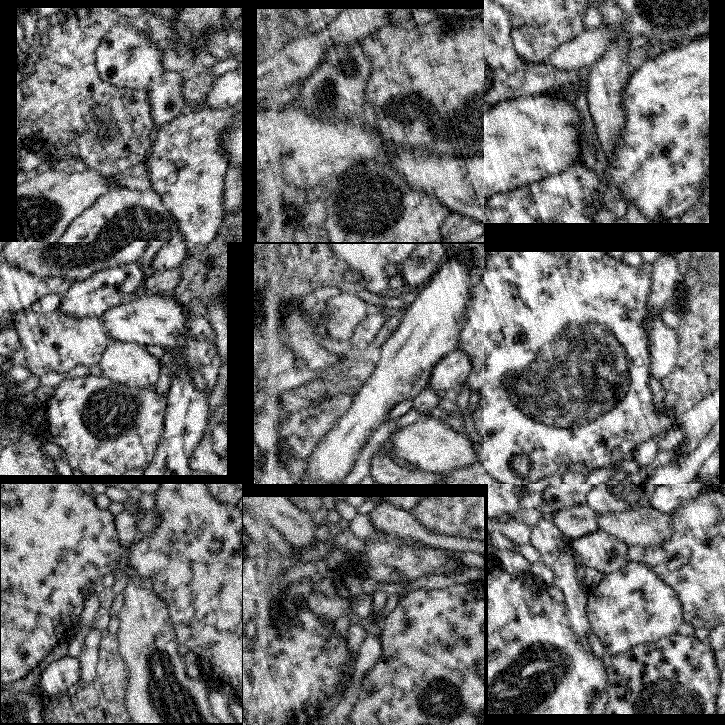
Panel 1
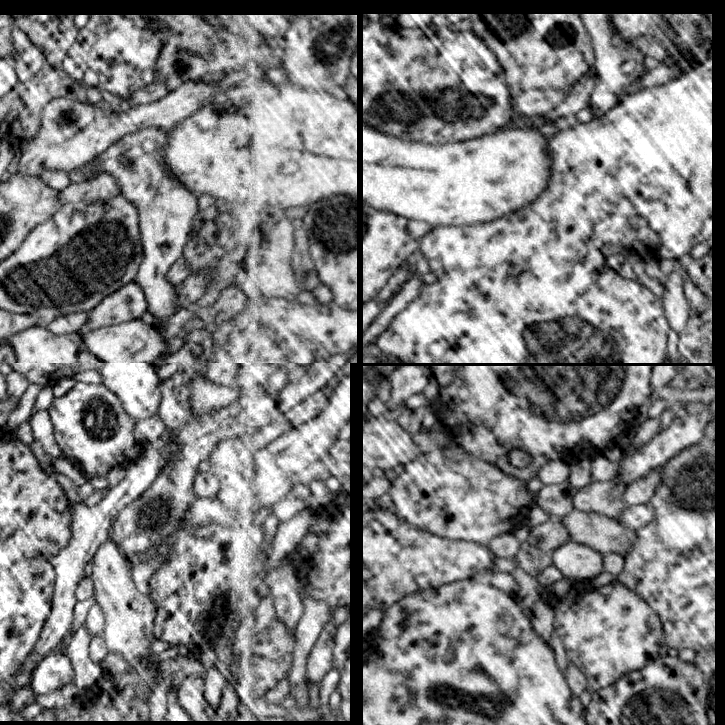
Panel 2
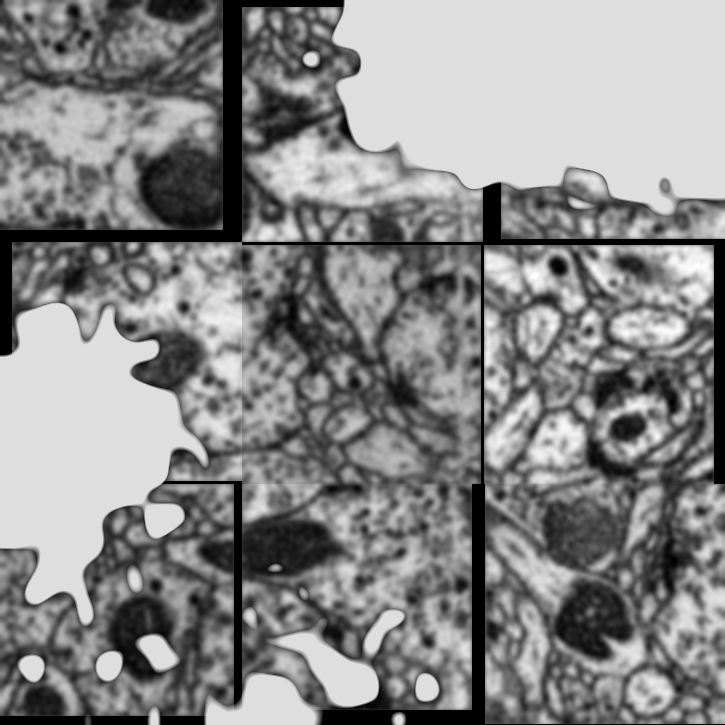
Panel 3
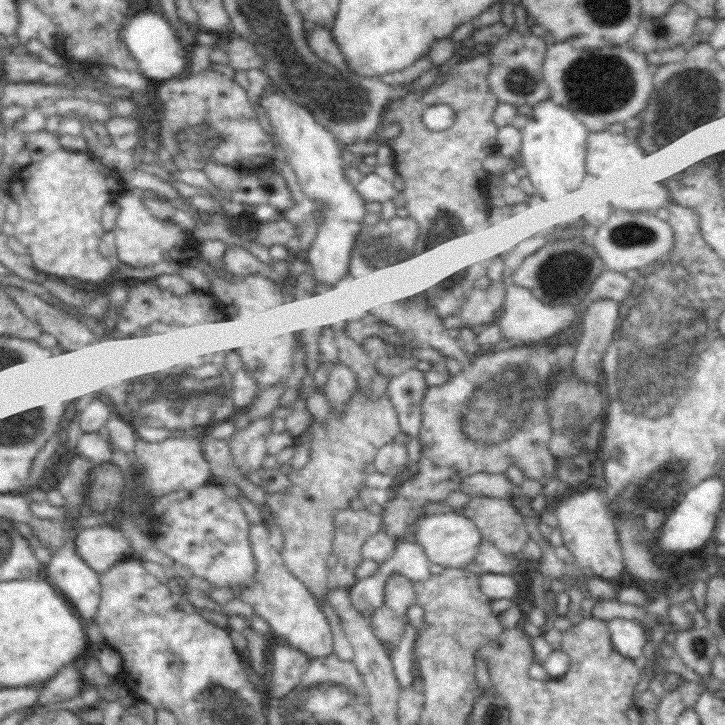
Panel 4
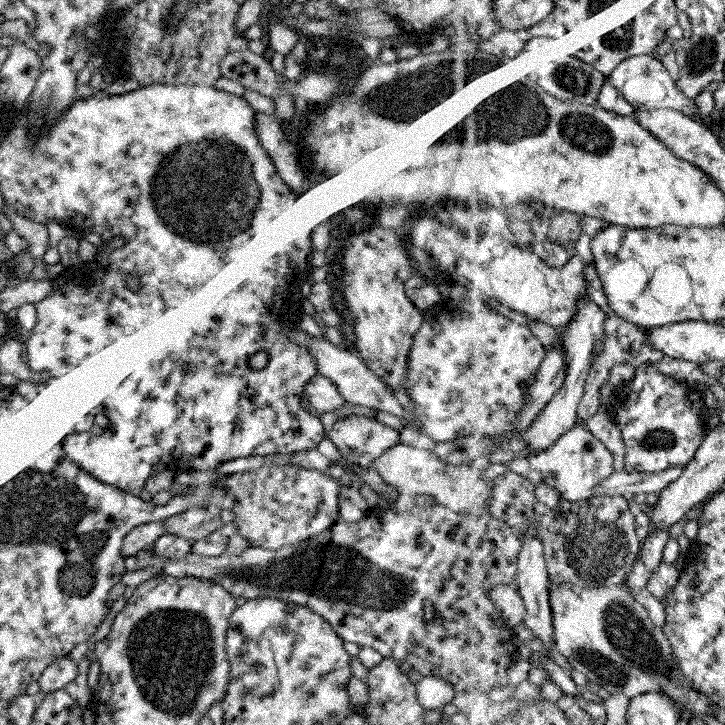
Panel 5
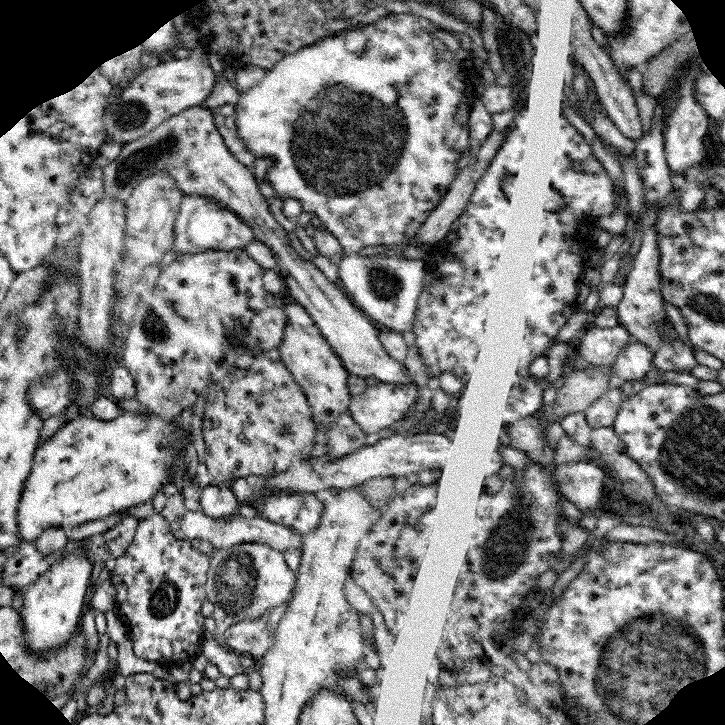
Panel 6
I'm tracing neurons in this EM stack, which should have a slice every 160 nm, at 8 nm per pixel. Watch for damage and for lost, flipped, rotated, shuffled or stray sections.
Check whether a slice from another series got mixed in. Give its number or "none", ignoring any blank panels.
4

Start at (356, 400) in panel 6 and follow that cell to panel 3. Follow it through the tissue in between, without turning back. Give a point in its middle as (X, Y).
(344, 424)

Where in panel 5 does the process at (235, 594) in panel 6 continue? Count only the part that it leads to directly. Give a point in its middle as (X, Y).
(577, 463)

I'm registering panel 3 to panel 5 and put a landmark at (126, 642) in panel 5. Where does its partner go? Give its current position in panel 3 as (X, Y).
(110, 621)

